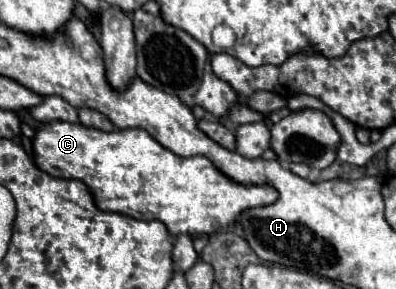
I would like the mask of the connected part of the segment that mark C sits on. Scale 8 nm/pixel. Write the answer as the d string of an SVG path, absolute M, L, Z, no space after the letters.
M54 120L54 122L42 124L42 128L36 130L32 138L32 150L34 150L34 162L40 170L56 178L84 182L98 210L118 212L136 220L158 220L166 224L172 236L182 232L188 232L192 236L212 234L214 224L228 228L240 216L242 210L252 206L272 204L278 196L276 190L268 186L244 186L244 184L236 184L228 180L204 156L194 156L194 158L176 156L174 152L160 146L146 130L140 130L140 128L100 132L94 128L86 128L82 124Z

